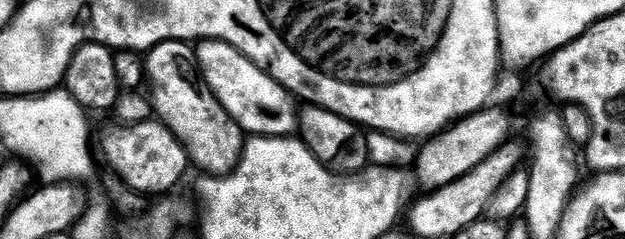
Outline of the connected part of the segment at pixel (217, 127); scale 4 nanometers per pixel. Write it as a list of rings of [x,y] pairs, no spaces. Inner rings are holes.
[[[165,41],[147,52],[146,59],[148,59],[148,83],[152,86],[150,102],[154,108],[155,118],[176,134],[176,139],[189,151],[189,158],[193,164],[200,159],[195,165],[197,168],[204,163],[201,172],[212,177],[231,175],[244,154],[246,132],[243,127],[237,125],[236,118],[221,105],[210,85],[204,80],[195,50],[184,41]]]

